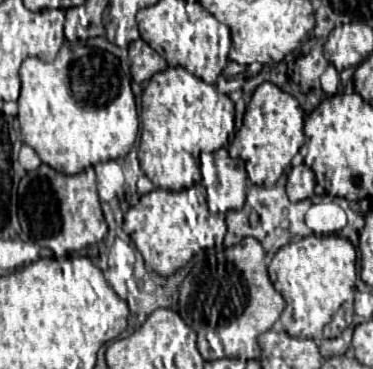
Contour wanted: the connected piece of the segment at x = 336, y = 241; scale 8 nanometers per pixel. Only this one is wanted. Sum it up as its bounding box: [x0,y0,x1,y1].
[268,236,356,338]

